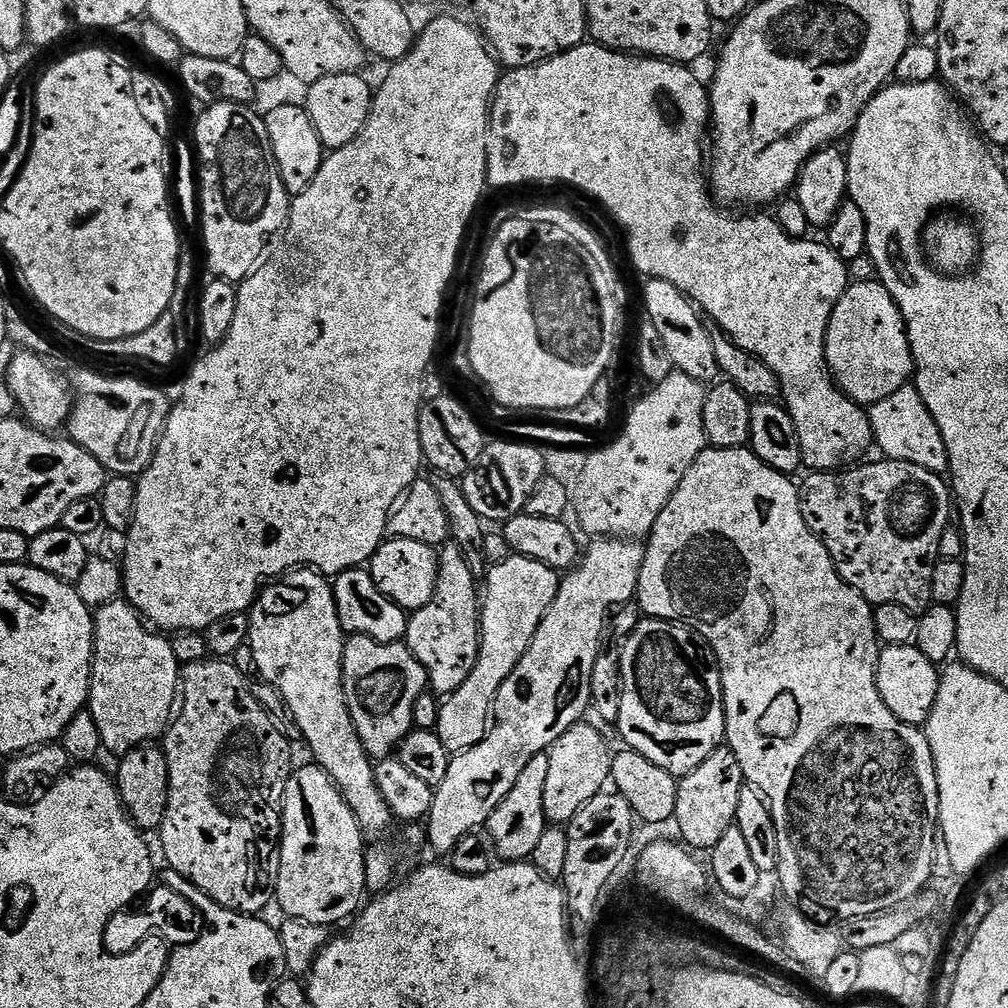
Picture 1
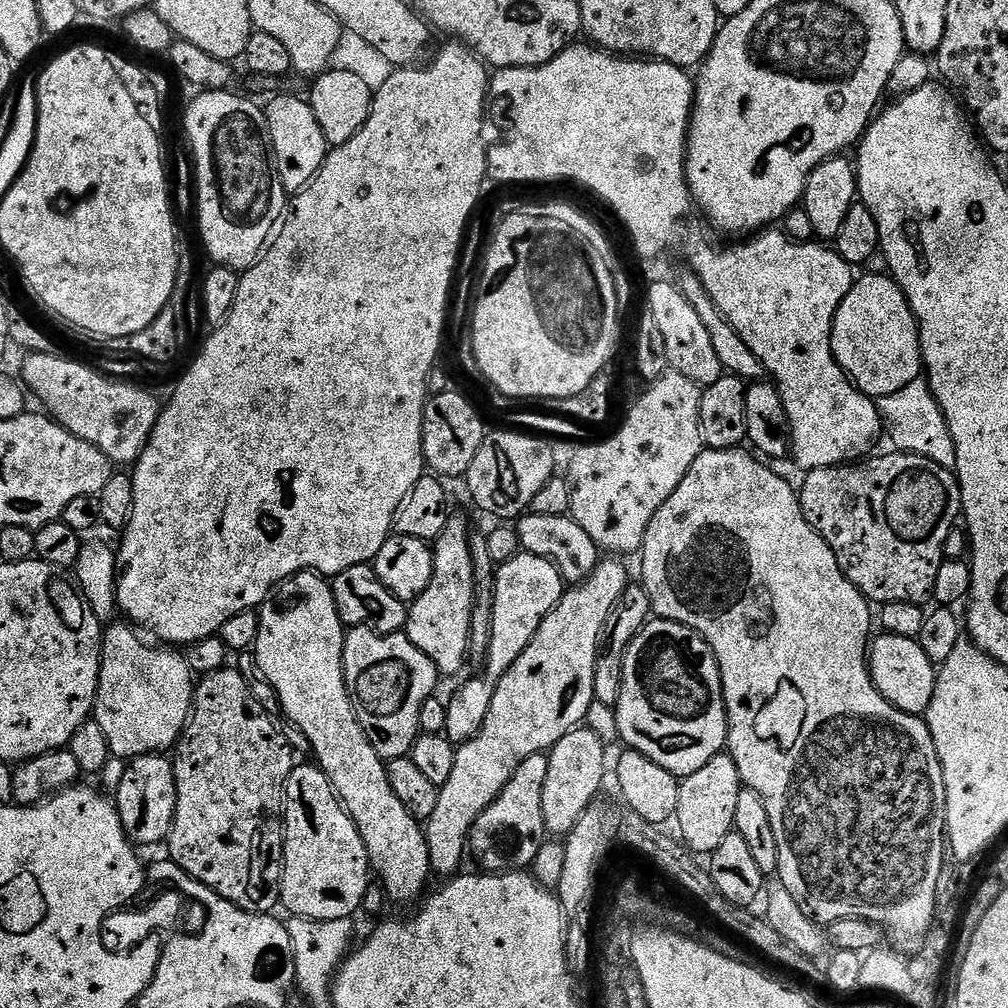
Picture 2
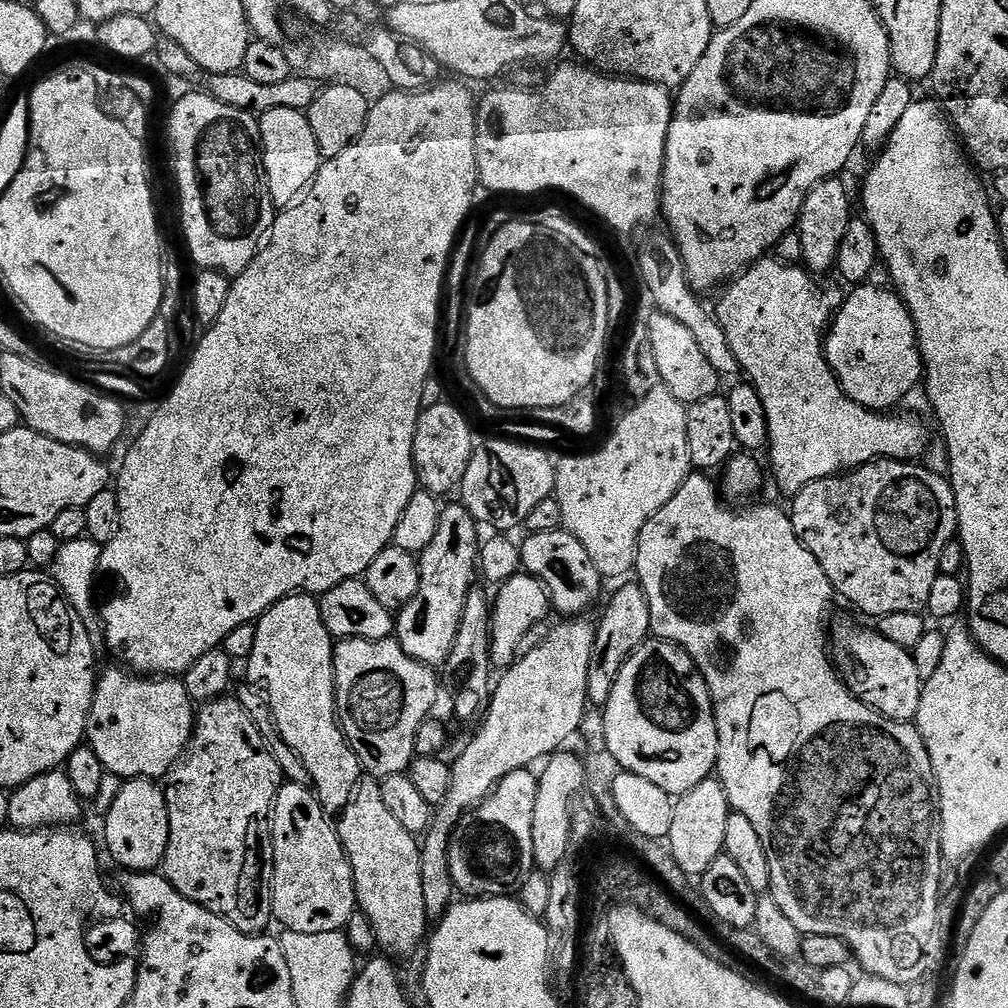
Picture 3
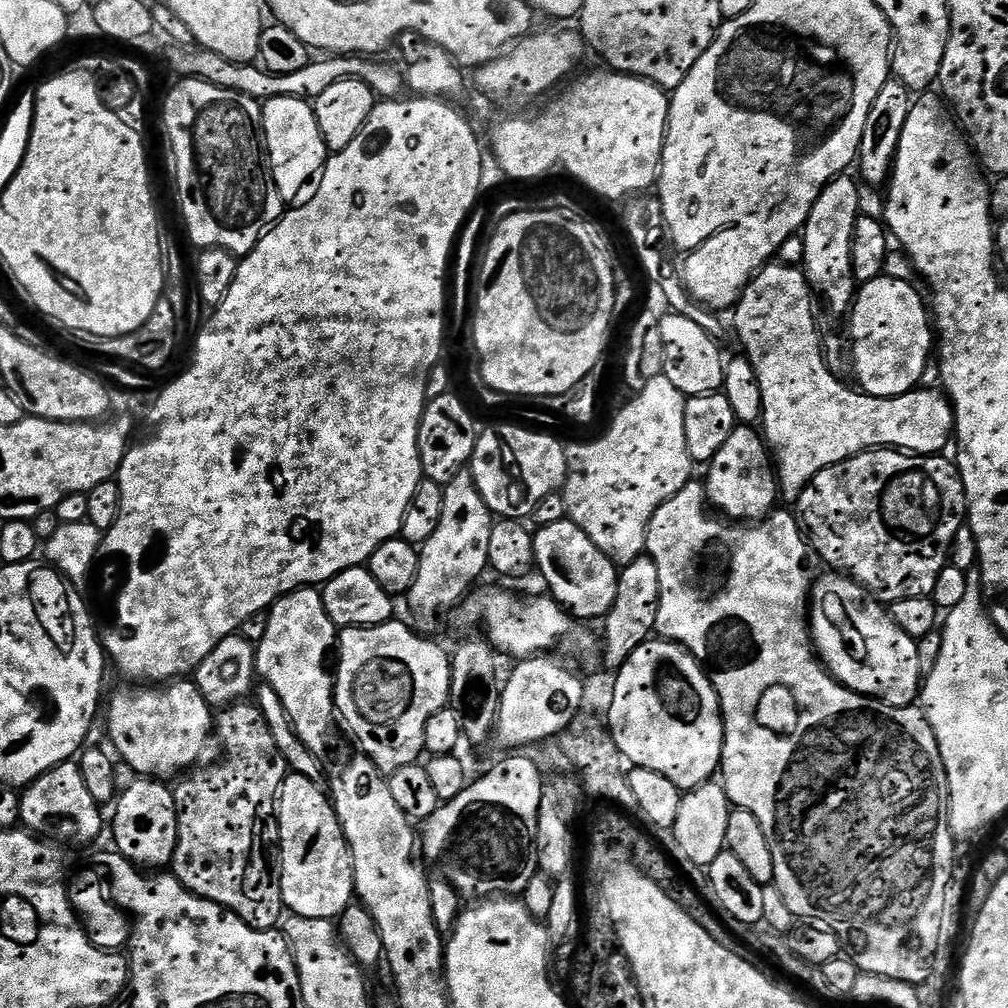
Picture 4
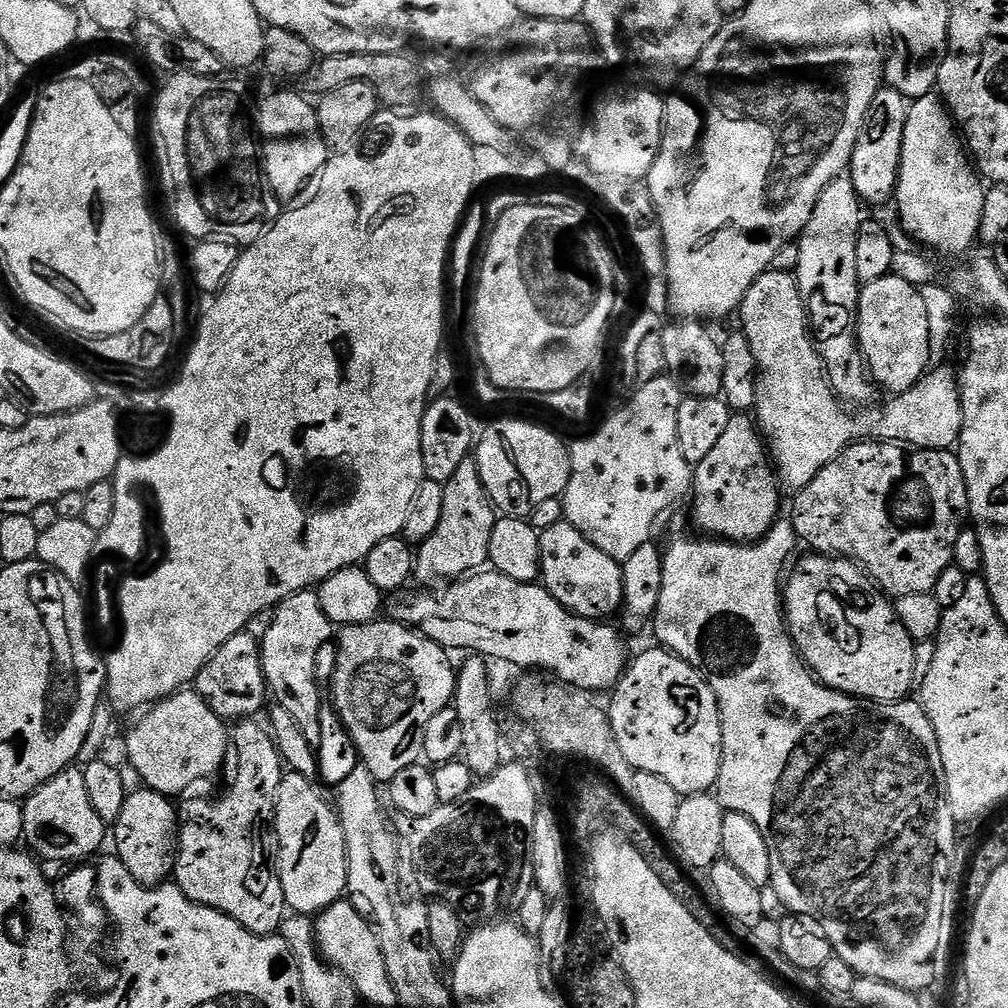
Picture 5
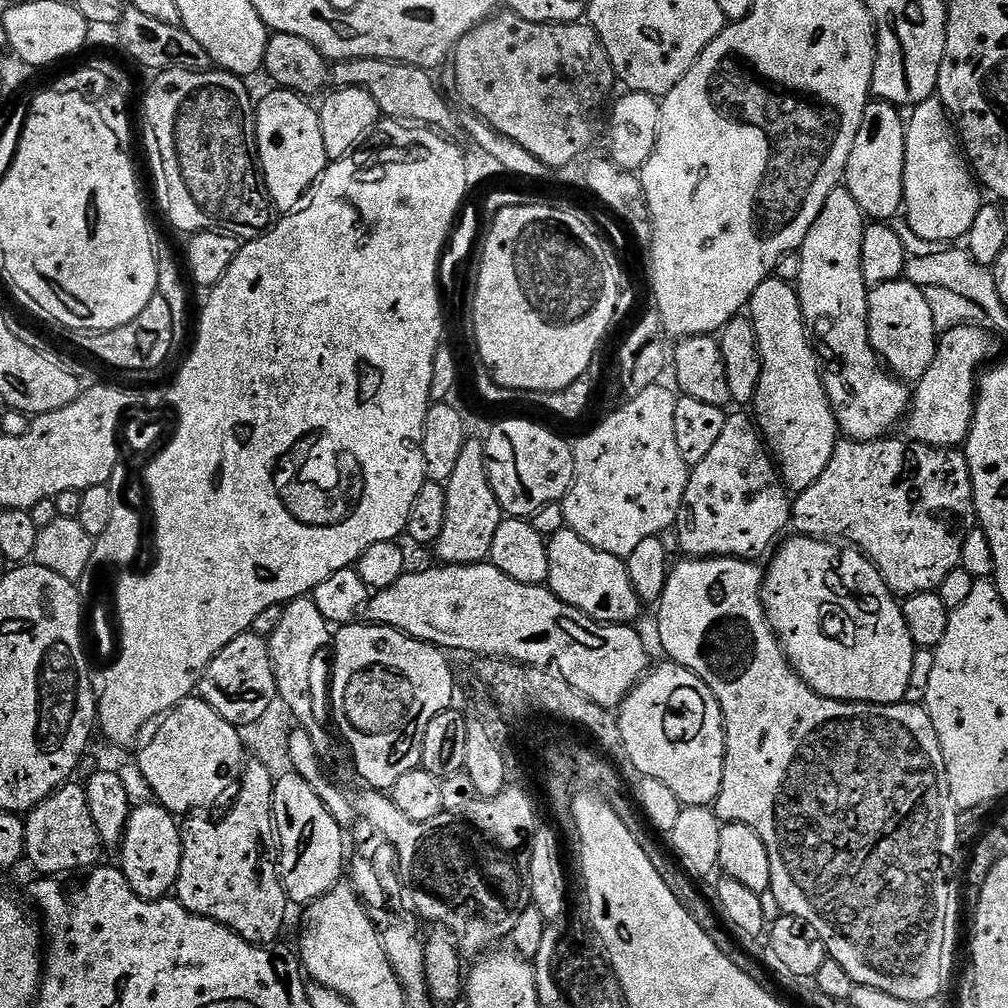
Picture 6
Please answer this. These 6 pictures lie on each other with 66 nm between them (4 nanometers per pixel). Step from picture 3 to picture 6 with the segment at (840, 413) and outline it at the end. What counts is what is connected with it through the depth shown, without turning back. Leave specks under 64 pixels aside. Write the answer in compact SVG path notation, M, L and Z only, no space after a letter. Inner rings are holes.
M769 278L754 290L750 305L762 374L754 401L754 419L789 493L804 492L826 470L838 443L836 416L824 388L818 352L804 323L793 285ZM973 324L959 325L939 337L934 362L922 379L915 381L914 391L910 396L910 411L906 416L907 439L918 444L928 444L932 448L951 448L963 445L967 441L968 432L972 429L972 415L976 412L978 373L1001 355L995 338L997 339L987 327L976 327Z

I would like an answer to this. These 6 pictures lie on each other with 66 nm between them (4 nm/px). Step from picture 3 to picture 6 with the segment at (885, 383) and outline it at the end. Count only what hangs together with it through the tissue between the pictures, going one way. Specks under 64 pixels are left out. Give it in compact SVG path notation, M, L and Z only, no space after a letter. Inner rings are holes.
M901 278L871 289L868 293L868 329L876 355L893 376L915 382L930 370L936 357L938 331L923 288Z

